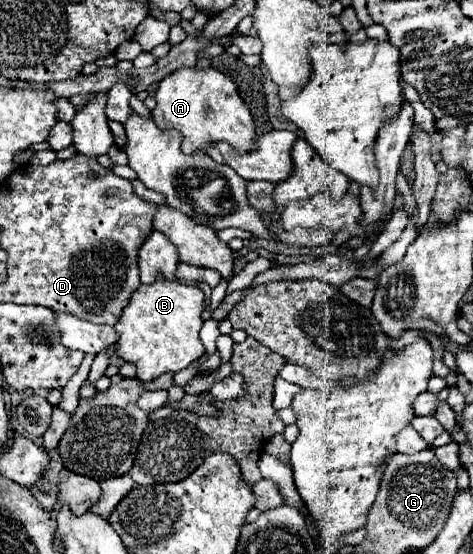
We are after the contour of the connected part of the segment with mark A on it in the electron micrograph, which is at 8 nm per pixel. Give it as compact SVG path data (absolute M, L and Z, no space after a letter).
M181 67L181 71L169 73L159 81L155 101L157 105L151 115L157 127L161 127L163 131L181 131L183 153L195 153L205 149L209 143L219 141L231 143L237 151L251 151L255 147L255 125L247 105L237 91L237 85L229 81L225 73L213 67Z

